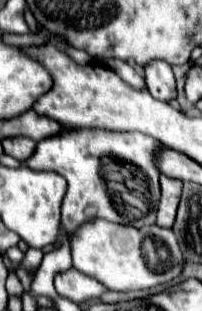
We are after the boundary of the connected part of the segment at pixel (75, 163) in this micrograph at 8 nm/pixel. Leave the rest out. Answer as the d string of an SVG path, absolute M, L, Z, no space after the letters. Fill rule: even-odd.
M100 129L66 131L42 139L34 155L26 159L26 167L34 171L54 171L68 181L68 193L62 203L62 227L68 235L92 219L144 227L156 223L160 201L160 173L154 165L158 145L158 141L142 133L108 133Z

